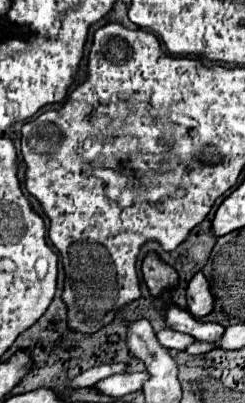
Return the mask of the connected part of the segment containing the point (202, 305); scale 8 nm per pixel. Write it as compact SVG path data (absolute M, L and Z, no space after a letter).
M197 272L189 282L187 300L189 300L189 312L195 318L203 318L213 312L213 294L209 280L203 276L203 272Z

